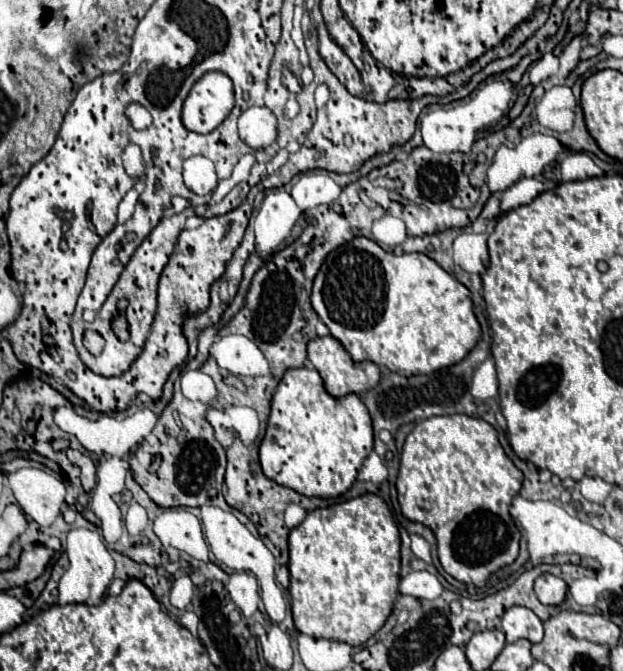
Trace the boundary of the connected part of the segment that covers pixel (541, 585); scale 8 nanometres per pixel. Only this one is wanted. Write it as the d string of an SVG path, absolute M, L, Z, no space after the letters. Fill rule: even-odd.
M540 574L534 582L536 596L542 604L560 604L566 596L566 582L554 574Z

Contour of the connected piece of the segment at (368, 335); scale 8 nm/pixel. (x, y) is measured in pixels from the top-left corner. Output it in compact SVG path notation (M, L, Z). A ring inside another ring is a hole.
M364 236L338 246L326 256L314 278L312 306L354 362L370 360L402 376L426 374L458 364L480 340L480 324L472 312L472 294L464 284L426 254L396 256Z

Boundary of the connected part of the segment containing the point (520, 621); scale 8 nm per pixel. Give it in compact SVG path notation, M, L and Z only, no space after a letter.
M512 606L504 612L500 626L506 634L506 642L514 642L518 638L526 638L530 642L540 642L544 638L542 620L524 606Z

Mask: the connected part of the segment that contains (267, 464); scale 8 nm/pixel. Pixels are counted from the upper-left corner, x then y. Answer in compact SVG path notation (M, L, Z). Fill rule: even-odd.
M286 370L272 396L266 434L260 442L260 464L270 480L304 496L336 498L352 486L372 448L370 414L356 394L334 398L324 390L316 370Z

